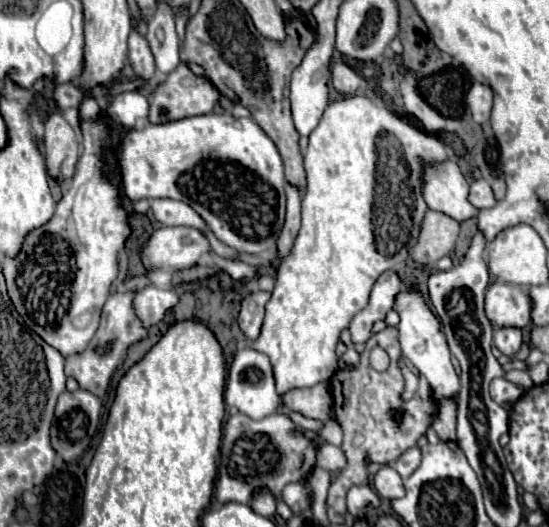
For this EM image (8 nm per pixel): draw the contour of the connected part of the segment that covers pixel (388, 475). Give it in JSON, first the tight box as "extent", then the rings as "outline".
{"extent":[374,465,404,499],"outline":[[[384,465],[378,469],[378,473],[374,475],[374,487],[378,491],[378,495],[382,499],[398,499],[398,497],[404,497],[404,485],[402,485],[402,477],[390,467],[390,465]]]}

